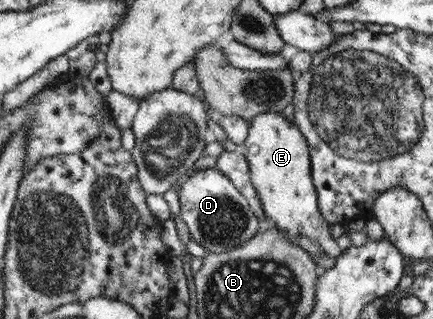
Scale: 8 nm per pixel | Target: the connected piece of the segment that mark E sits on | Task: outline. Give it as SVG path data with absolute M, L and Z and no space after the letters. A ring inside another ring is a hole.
M280 112L260 114L252 118L249 124L248 137L240 150L247 156L248 163L251 163L252 183L255 183L256 191L260 194L260 201L268 221L289 240L296 242L298 235L309 237L312 239L311 241L318 241L318 245L326 251L326 255L338 257L343 250L340 249L336 241L330 238L331 224L323 218L322 212L320 212L318 192L314 187L311 176L310 147L300 128L294 121L290 122Z

